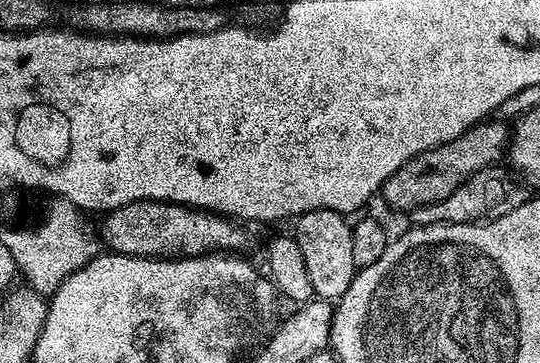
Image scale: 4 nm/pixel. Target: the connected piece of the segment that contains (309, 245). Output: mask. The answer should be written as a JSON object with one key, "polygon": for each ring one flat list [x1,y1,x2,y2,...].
{"polygon":[[332,210,305,212,294,219,293,237,301,248,305,259,305,269,313,283,315,298,319,300,338,300,353,284,357,267,353,264,352,223,346,217]]}

